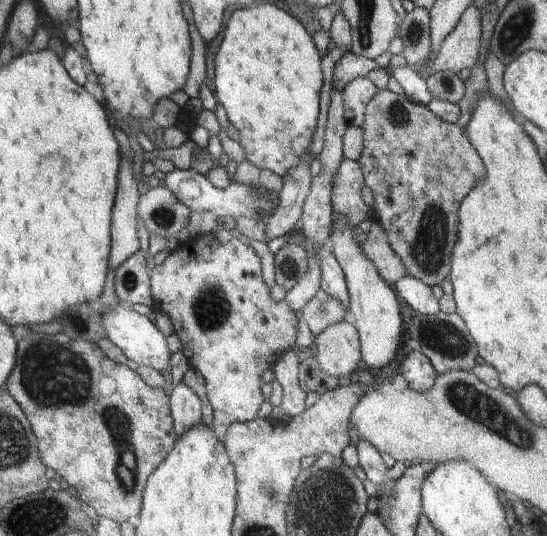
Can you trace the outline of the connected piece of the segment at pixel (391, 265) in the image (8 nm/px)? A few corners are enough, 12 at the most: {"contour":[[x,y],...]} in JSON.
{"contour":[[373,220],[360,249],[393,285],[406,276],[386,233]]}

